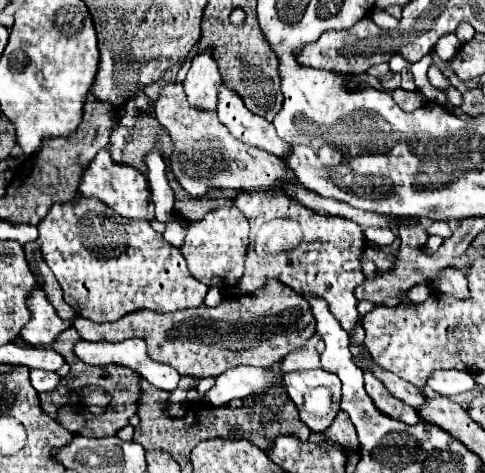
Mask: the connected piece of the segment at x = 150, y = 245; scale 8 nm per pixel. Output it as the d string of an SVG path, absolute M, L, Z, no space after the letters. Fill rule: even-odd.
M85 197L53 205L37 229L41 253L77 317L103 323L137 309L171 313L201 305L209 291L189 273L181 251L153 231L149 221L125 219L111 209L91 213Z

